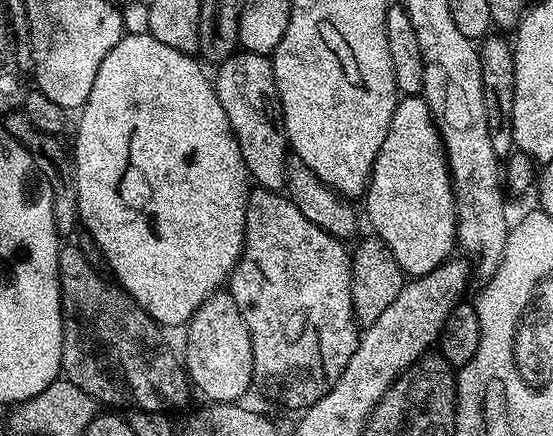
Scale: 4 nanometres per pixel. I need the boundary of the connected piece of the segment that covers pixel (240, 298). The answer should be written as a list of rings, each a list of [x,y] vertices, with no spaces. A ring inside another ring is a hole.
[[[256,188],[248,195],[248,207],[246,208],[246,228],[244,229],[244,251],[240,254],[240,261],[232,270],[232,276],[228,279],[227,289],[234,296],[234,304],[238,304],[238,312],[242,312],[242,320],[246,320],[246,328],[252,337],[252,351],[254,352],[254,372],[252,381],[255,389],[261,390],[272,402],[277,402],[280,406],[289,406],[295,412],[303,411],[305,408],[315,404],[319,398],[326,396],[330,388],[342,376],[346,364],[350,364],[350,356],[354,356],[354,348],[358,341],[358,326],[354,321],[354,311],[352,309],[352,293],[350,284],[352,283],[352,259],[350,250],[341,239],[335,238],[332,234],[327,234],[318,224],[310,224],[302,212],[294,203],[289,202],[283,193],[275,190],[265,190]]]

